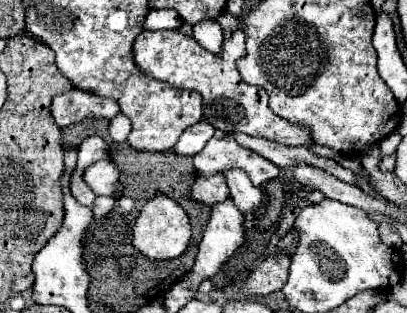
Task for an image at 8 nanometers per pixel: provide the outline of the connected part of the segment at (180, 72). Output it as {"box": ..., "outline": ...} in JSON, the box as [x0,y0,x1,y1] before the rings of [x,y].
{"box":[133,29,311,145],"outline":[[[239,29],[223,43],[223,53],[217,57],[205,51],[193,37],[179,31],[143,31],[133,43],[133,61],[143,75],[167,83],[169,87],[197,91],[203,97],[203,119],[215,129],[229,133],[239,131],[253,137],[281,141],[285,145],[311,143],[309,131],[277,117],[267,105],[267,93],[261,87],[247,85],[235,67],[235,61],[245,55],[245,33]]]}

